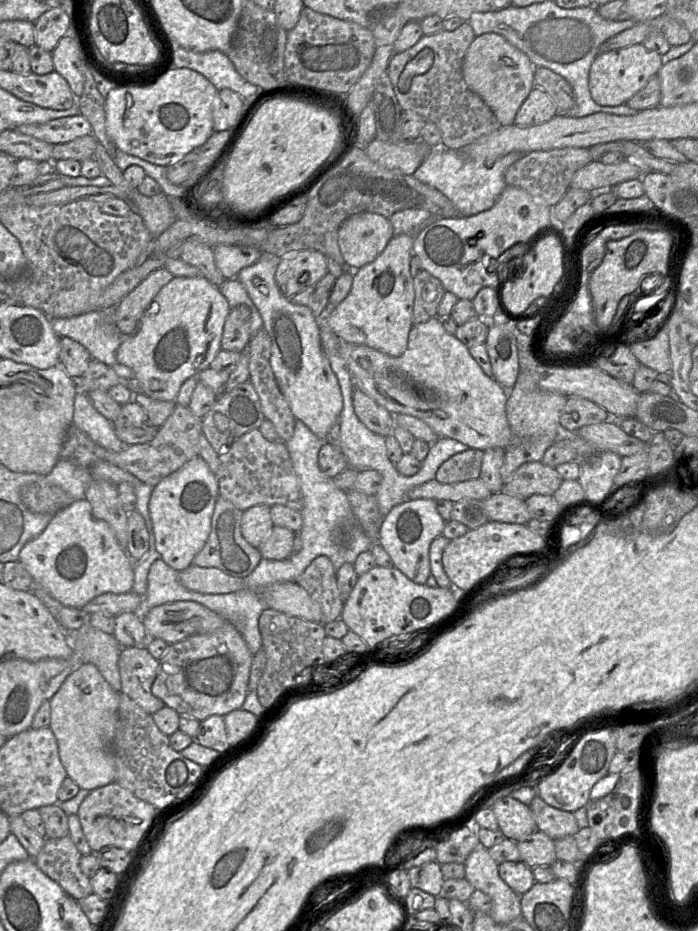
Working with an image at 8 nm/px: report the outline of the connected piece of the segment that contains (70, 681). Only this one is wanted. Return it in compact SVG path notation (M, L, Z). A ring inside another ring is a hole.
M94 664L73 671L51 698L51 722L60 760L80 788L89 791L115 782L116 763L113 740L118 722L119 692L105 680Z

